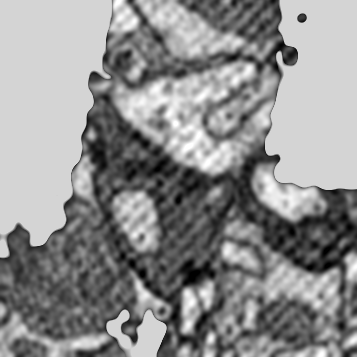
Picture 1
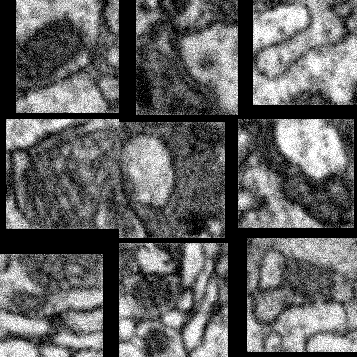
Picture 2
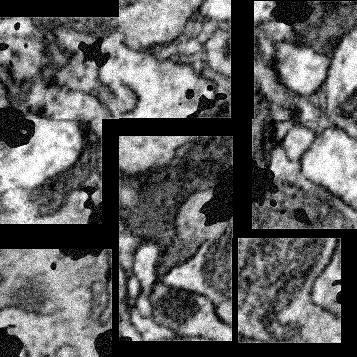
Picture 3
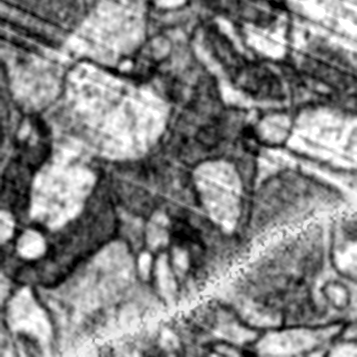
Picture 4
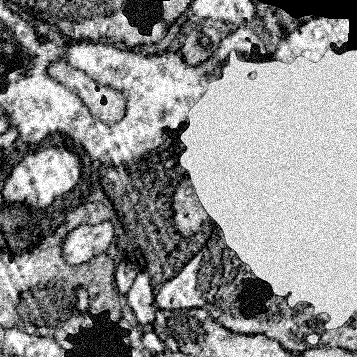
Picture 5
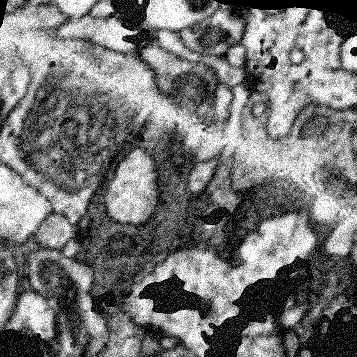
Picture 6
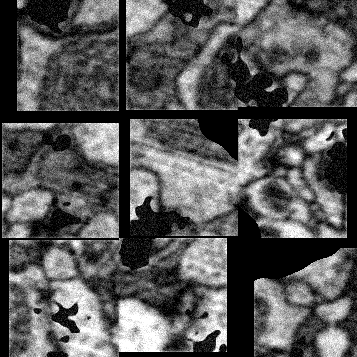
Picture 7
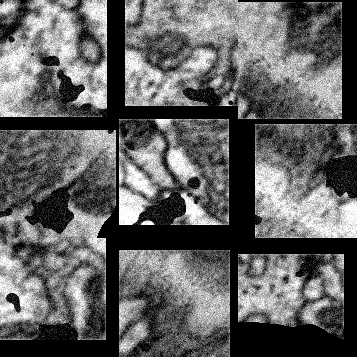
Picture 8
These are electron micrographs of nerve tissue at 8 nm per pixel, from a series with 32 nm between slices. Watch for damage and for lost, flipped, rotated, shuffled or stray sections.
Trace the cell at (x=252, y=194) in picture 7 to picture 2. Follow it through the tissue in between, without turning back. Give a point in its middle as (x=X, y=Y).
(x=155, y=338)

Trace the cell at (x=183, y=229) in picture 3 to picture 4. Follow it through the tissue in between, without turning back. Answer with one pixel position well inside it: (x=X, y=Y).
(x=216, y=183)

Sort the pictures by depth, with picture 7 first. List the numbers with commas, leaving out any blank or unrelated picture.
7, 4, 6, 8, 3, 2, 1, 5

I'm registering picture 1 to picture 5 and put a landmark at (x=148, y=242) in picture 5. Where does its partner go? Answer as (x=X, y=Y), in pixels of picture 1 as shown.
(x=182, y=256)

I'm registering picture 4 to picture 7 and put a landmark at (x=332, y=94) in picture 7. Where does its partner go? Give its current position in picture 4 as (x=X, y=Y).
(x=155, y=292)

